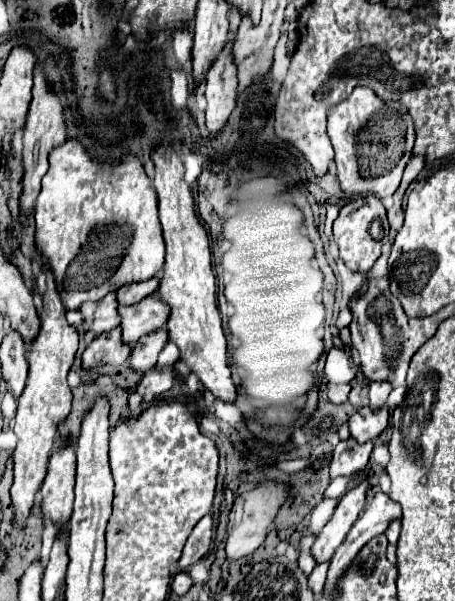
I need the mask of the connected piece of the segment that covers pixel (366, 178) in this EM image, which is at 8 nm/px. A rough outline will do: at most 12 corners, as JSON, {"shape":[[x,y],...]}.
{"shape":[[357,87],[329,109],[345,193],[397,191],[415,145],[403,105]]}

